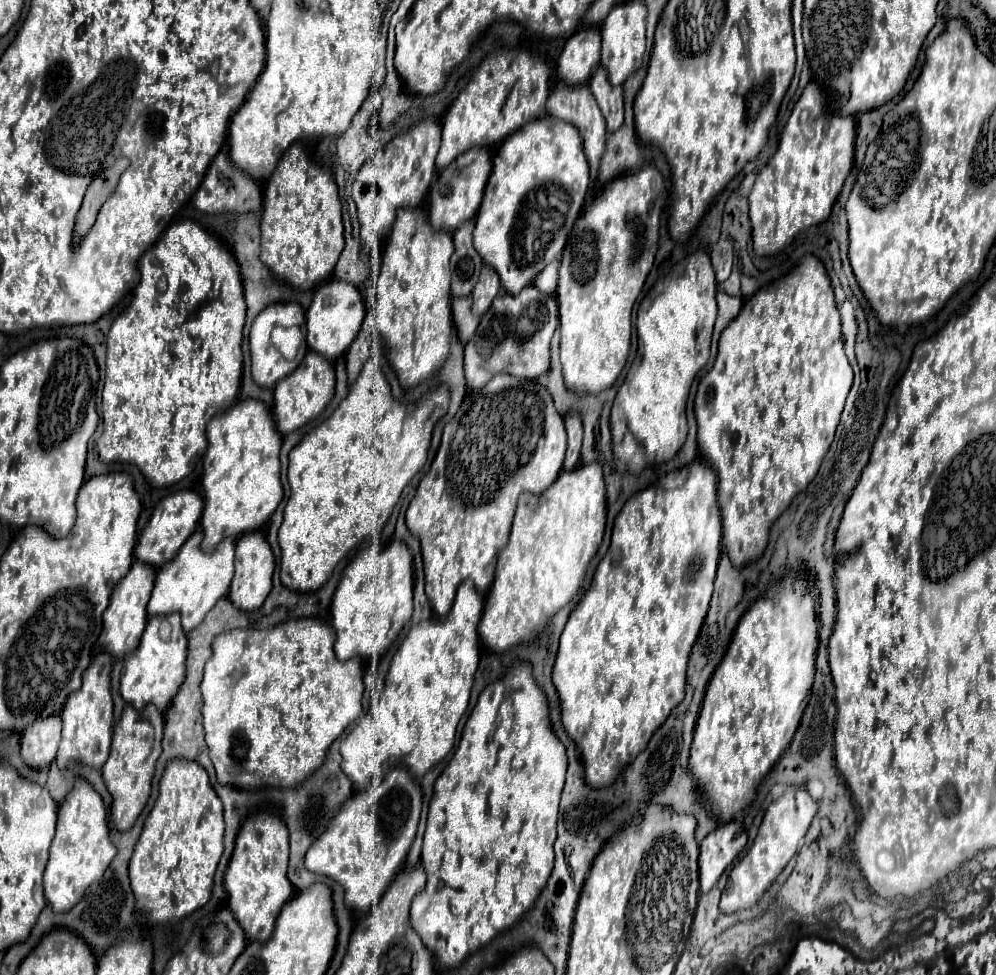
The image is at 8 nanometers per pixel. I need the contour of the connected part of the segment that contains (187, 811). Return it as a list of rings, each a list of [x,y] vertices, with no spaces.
[[[171,760],[165,766],[163,778],[159,782],[159,798],[143,826],[141,838],[135,846],[129,874],[131,888],[137,898],[137,908],[141,910],[141,922],[145,926],[161,926],[179,922],[183,916],[207,904],[213,886],[213,874],[217,870],[219,858],[223,854],[223,808],[217,798],[207,772],[191,760]]]

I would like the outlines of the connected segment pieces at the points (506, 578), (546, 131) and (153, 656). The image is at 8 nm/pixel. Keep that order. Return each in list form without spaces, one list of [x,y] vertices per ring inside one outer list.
[[[597,462],[579,464],[573,470],[565,470],[559,478],[541,494],[519,498],[513,518],[507,546],[499,552],[495,582],[483,610],[483,626],[479,626],[481,640],[493,652],[503,652],[521,642],[529,642],[537,636],[547,620],[557,614],[579,590],[585,570],[591,558],[597,554],[605,532],[605,480]]]
[[[545,116],[527,122],[523,130],[517,130],[503,142],[493,158],[493,172],[477,214],[473,246],[481,254],[483,262],[499,274],[501,286],[509,294],[519,294],[519,290],[531,284],[533,278],[563,252],[565,240],[585,204],[587,188],[589,164],[583,152],[583,140],[575,126]]]
[[[173,612],[169,616],[151,616],[139,640],[139,646],[123,658],[119,688],[121,696],[135,710],[141,710],[145,704],[155,704],[161,712],[165,712],[171,702],[171,696],[175,696],[175,692],[179,690],[185,674],[187,638],[179,622],[179,612]]]

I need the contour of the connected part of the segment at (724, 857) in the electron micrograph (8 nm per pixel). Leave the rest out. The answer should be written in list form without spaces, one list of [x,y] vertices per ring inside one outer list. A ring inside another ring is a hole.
[[[735,820],[719,824],[711,834],[701,842],[699,854],[699,884],[705,894],[719,880],[723,870],[737,858],[737,854],[745,848],[747,834],[743,826]]]

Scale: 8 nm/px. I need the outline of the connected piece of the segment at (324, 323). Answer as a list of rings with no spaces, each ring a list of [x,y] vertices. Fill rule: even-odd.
[[[329,278],[325,280],[307,310],[307,346],[309,350],[321,354],[327,360],[337,360],[341,354],[347,352],[349,344],[355,340],[361,324],[365,318],[365,300],[359,290],[345,280]]]

